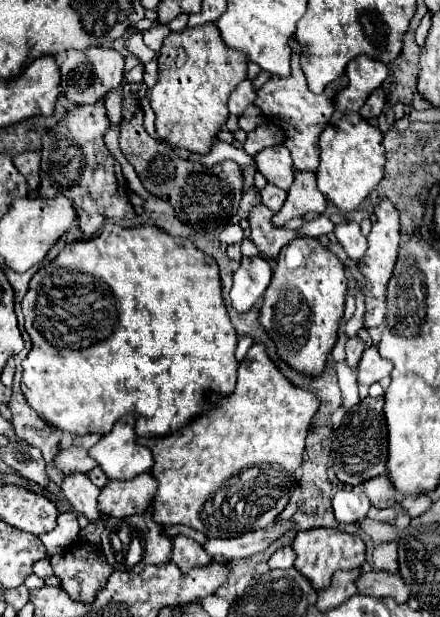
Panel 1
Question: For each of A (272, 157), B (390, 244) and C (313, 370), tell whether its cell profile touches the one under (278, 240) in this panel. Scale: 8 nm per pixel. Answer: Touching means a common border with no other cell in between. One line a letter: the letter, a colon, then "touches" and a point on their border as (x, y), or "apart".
A: apart
B: apart
C: touches (287, 244)

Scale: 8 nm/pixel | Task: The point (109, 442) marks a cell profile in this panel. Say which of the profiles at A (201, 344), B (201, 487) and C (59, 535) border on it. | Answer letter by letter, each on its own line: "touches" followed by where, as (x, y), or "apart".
A: touches (119, 418)
B: touches (149, 449)
C: apart

